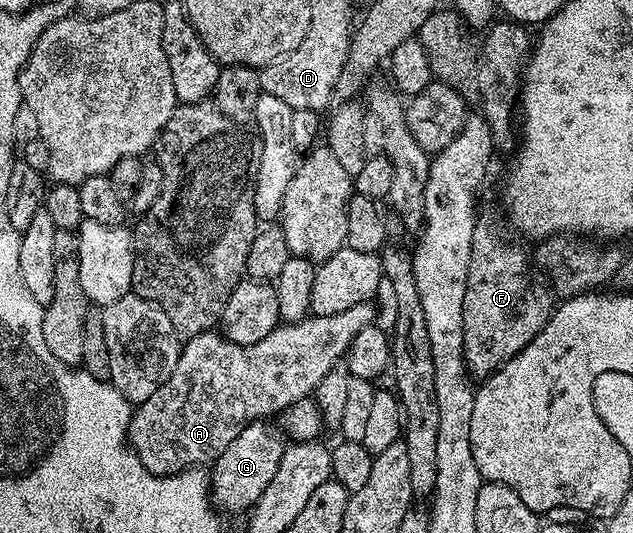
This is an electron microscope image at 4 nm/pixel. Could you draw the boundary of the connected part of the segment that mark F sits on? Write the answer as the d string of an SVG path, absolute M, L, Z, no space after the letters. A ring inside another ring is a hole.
M477 220L474 227L474 243L470 247L470 267L466 271L466 296L462 299L462 335L464 336L464 361L468 365L469 374L473 378L483 379L495 370L500 369L510 358L518 355L518 351L522 351L522 347L526 347L526 343L530 343L534 339L534 335L538 335L538 331L542 331L542 327L546 327L546 323L552 317L554 308L554 294L547 284L540 283L537 287L534 282L528 281L528 277L524 272L530 269L530 253L524 250L522 246L515 245L510 238L504 237L504 233L492 221Z

